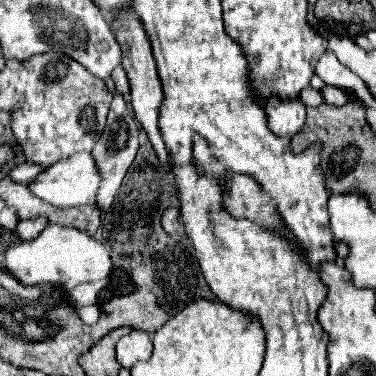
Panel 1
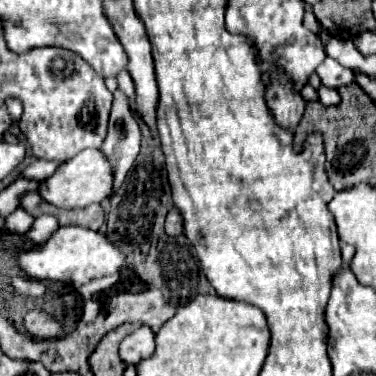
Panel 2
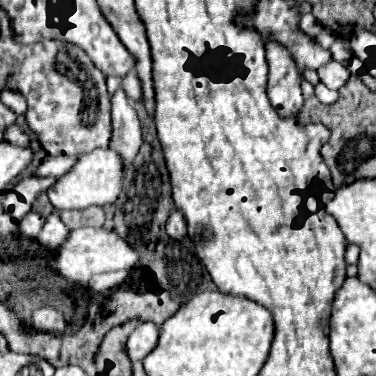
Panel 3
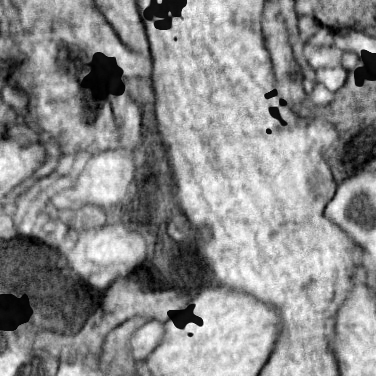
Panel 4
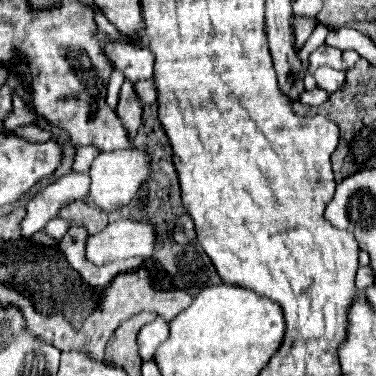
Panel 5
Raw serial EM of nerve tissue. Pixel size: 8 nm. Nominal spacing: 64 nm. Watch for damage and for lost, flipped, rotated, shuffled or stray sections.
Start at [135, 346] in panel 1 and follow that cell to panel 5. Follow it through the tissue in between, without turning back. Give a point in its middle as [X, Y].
[156, 333]

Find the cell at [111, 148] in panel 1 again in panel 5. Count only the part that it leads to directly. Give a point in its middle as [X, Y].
[128, 108]

